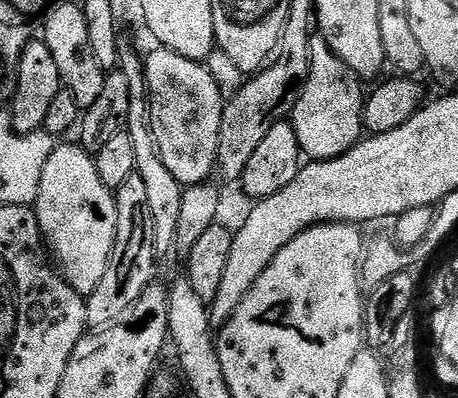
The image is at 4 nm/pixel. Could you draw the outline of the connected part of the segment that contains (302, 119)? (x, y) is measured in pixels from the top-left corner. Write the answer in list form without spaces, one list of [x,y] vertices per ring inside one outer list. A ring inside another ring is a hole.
[[[320,36],[311,37],[311,72],[301,89],[299,100],[295,104],[291,121],[295,128],[295,136],[301,145],[301,153],[306,159],[314,162],[326,162],[332,158],[343,156],[356,142],[363,137],[365,125],[365,100],[366,91],[363,89],[362,79],[358,78],[356,72],[347,68],[343,60],[339,58],[332,48]]]

